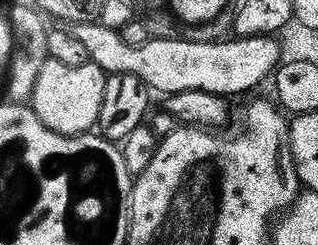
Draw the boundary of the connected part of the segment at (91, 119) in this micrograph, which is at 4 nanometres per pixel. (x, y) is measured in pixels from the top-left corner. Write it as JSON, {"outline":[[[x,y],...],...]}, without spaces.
{"outline":[[[48,57],[33,85],[30,107],[51,130],[70,135],[89,132],[97,124],[105,78],[103,66],[94,62],[68,66]]]}

